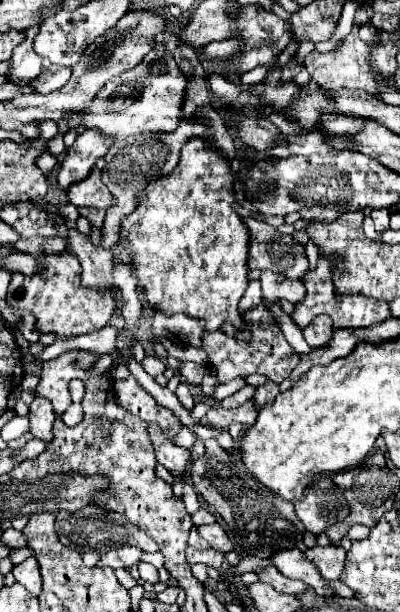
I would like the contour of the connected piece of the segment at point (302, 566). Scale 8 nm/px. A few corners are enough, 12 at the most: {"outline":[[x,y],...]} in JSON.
{"outline":[[278,549],[268,559],[280,573],[300,579],[318,595],[330,587],[298,551]]}

